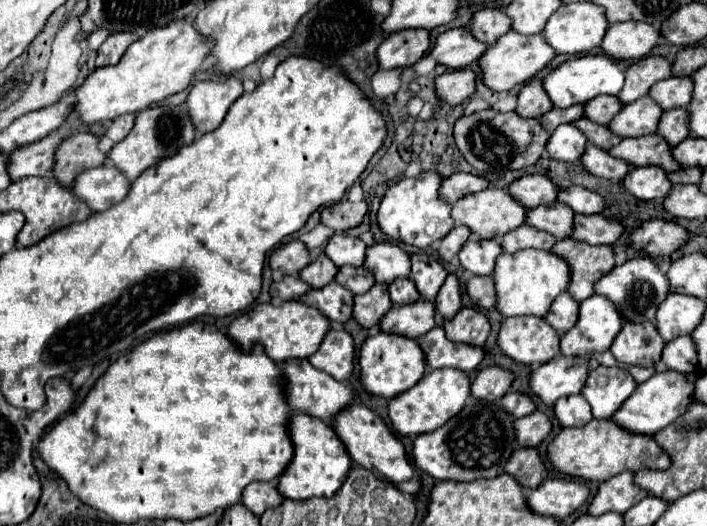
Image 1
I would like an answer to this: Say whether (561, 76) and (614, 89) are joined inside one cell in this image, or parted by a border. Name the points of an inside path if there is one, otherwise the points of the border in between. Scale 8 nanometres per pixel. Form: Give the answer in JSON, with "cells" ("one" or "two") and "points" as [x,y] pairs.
{"cells":"one","points":[[567,78],[603,74]]}

